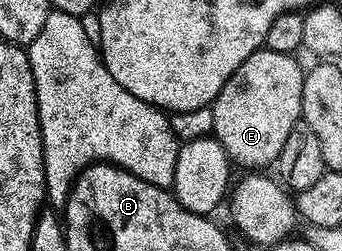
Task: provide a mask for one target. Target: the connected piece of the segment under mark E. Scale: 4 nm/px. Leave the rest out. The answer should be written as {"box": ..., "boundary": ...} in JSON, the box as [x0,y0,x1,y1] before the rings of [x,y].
{"box":[211,48,303,168],"boundary":[[[260,48],[229,76],[225,88],[211,103],[212,131],[224,146],[230,161],[257,168],[274,163],[279,157],[289,132],[300,125],[303,116],[303,75],[295,54],[282,54]]]}

